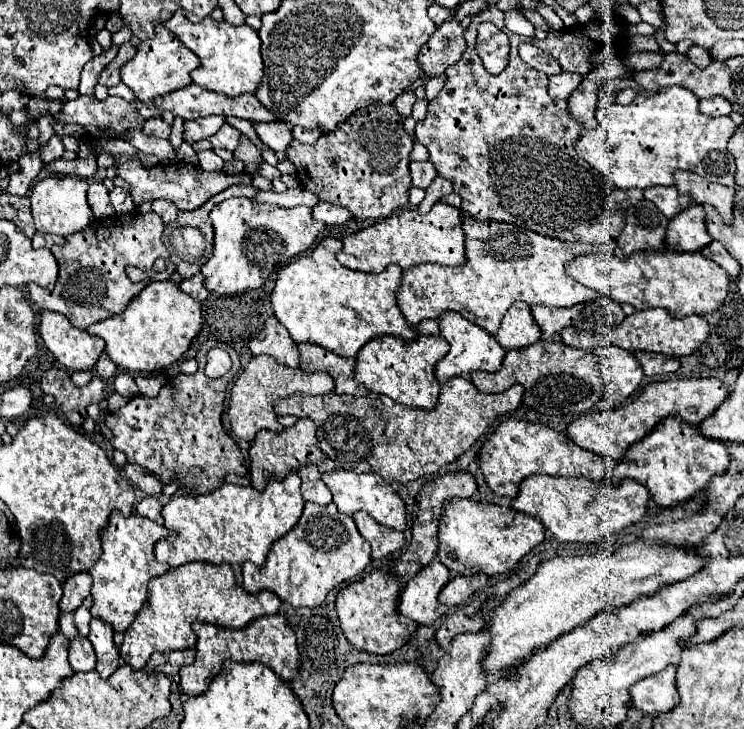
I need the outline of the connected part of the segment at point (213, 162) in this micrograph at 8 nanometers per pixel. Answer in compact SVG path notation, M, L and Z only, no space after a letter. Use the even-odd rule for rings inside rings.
M200 151L198 161L204 171L220 171L224 167L224 161L214 151Z

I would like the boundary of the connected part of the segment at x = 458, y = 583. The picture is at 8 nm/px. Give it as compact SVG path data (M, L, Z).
M476 573L470 577L454 577L442 591L440 591L440 603L454 607L460 605L464 599L468 599L474 591L478 591L480 587L484 587L488 581L488 577L484 573Z

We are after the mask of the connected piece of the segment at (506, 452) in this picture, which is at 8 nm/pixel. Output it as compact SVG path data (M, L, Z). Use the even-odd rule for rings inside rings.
M518 419L500 421L498 427L488 437L488 441L480 447L478 457L480 457L480 471L492 493L510 499L518 495L520 483L530 475L544 473L554 477L586 477L597 482L604 481L608 477L604 459L596 457L596 453L572 445L572 441L566 441L566 437L558 441L558 431L546 425L518 421Z

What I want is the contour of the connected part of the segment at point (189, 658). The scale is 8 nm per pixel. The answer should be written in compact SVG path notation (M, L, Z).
M194 649L186 651L172 651L168 655L168 673L176 673L182 665L188 665L194 661Z

